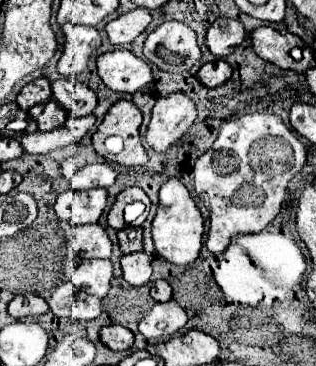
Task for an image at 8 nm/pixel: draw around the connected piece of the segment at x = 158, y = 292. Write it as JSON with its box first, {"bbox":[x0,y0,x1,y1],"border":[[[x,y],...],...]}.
{"bbox":[151,281,171,301],"border":[[[155,281],[151,285],[151,297],[155,301],[171,301],[171,285],[167,281]]]}

